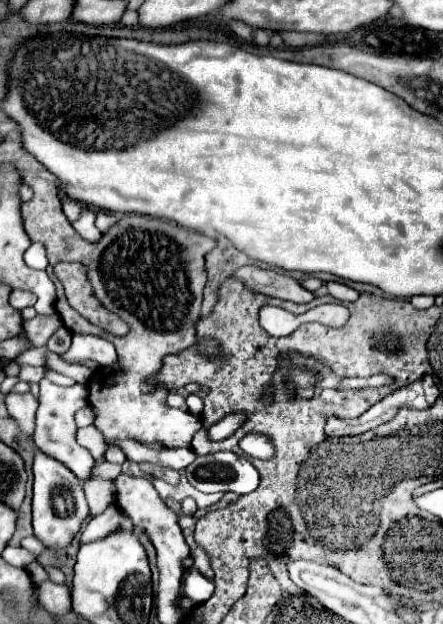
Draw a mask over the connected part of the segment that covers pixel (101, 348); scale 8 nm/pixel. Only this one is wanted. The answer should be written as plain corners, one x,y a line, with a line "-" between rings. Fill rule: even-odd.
73,334
73,346
69,348
69,352
63,354
63,358
69,362
79,362
89,358
99,363
99,366
105,367
113,365
117,360
117,354
115,354
115,346
101,336

